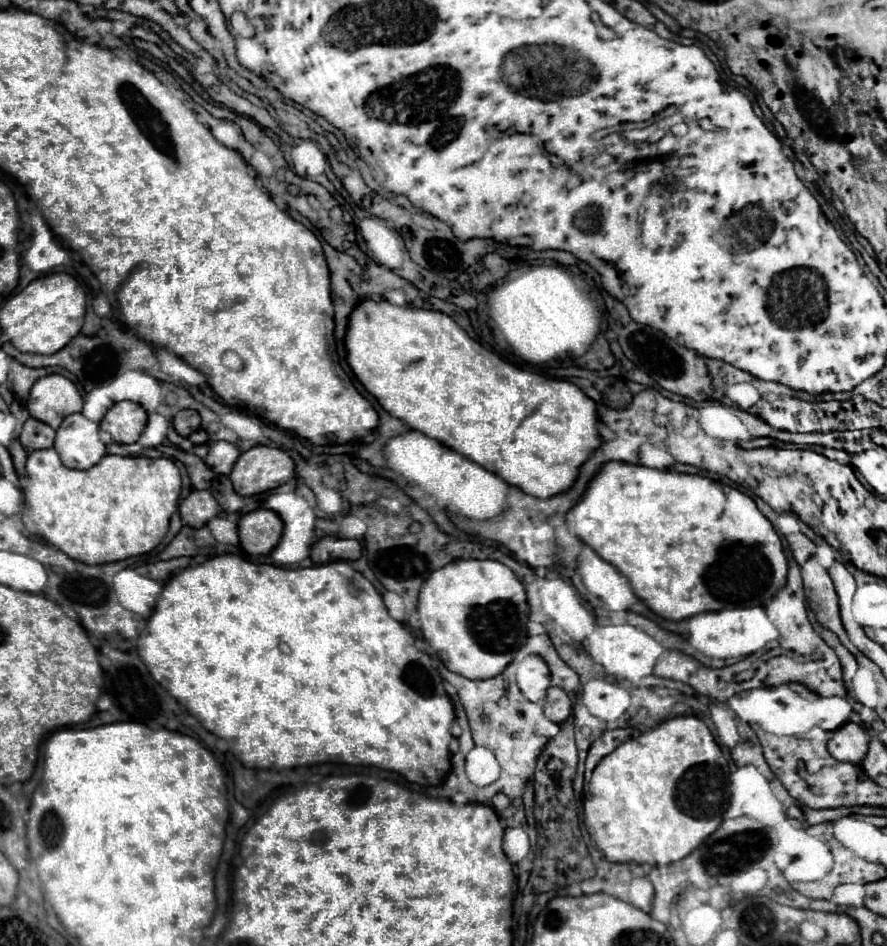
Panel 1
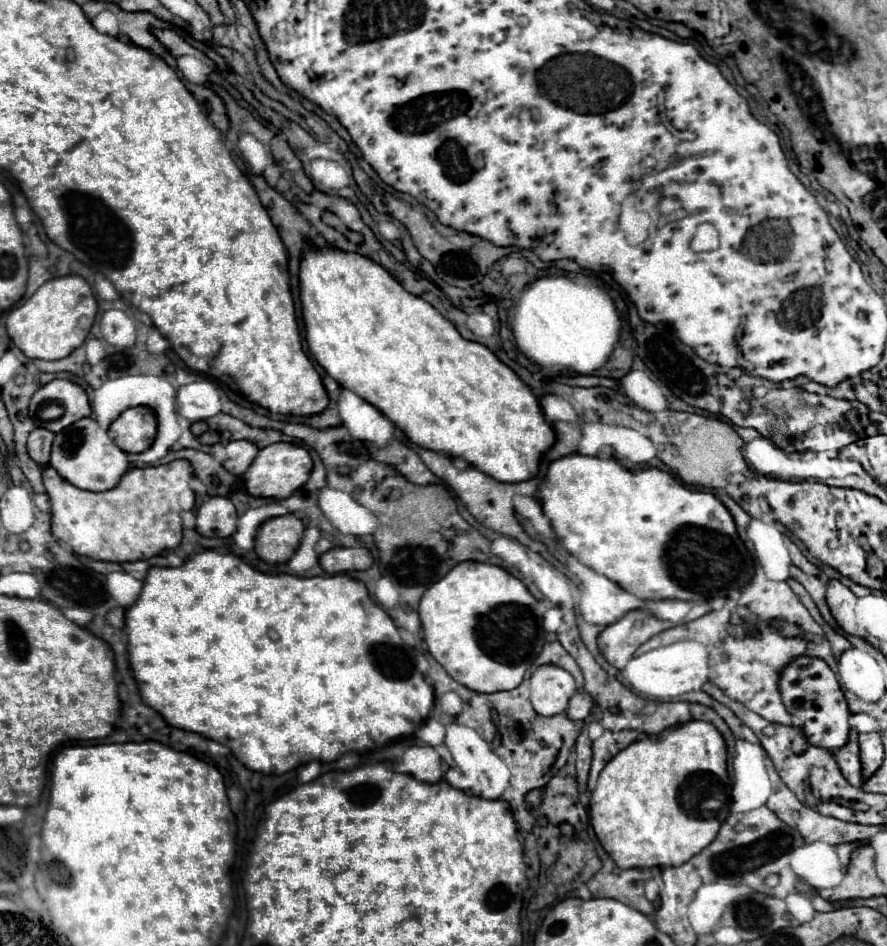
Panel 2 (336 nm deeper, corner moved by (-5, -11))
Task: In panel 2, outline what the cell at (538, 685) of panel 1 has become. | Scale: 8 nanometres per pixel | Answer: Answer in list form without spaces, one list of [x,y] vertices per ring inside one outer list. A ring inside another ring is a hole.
[[[541,665],[531,675],[531,703],[539,715],[551,717],[565,713],[571,695],[575,695],[575,679],[571,673],[555,665]]]

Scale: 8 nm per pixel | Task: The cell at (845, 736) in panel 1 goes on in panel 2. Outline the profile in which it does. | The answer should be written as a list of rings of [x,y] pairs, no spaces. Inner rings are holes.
[[[819,657],[793,659],[779,677],[779,693],[789,713],[803,719],[803,731],[811,745],[835,751],[847,743],[849,737],[849,707],[837,683],[835,673]]]

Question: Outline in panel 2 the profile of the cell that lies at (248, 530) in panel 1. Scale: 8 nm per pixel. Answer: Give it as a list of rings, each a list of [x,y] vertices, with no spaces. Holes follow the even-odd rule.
[[[295,515],[273,517],[259,529],[255,537],[255,553],[267,563],[285,563],[299,547],[303,531],[305,525]]]

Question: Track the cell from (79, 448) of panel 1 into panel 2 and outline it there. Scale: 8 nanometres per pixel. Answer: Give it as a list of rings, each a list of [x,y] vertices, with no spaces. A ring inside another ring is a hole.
[[[91,417],[79,419],[55,435],[49,463],[63,479],[85,491],[109,491],[129,471],[127,453],[115,447],[115,441]]]

